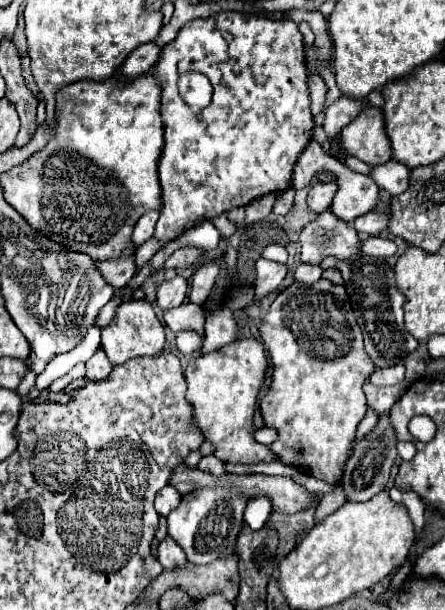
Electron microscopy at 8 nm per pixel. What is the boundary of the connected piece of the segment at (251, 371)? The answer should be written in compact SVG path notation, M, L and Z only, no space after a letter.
M243 338L237 340L235 344L227 344L223 348L219 348L217 352L205 354L205 356L197 356L187 364L185 370L185 380L189 384L187 388L187 400L193 404L195 408L195 418L197 424L201 428L201 432L205 434L205 440L213 442L215 446L215 456L223 462L231 462L231 464L255 464L255 462L273 462L273 454L269 452L267 446L257 444L253 440L253 412L255 412L255 404L257 404L257 394L265 382L265 374L269 370L269 362L267 362L267 354L265 354L265 346L255 340L255 338Z

